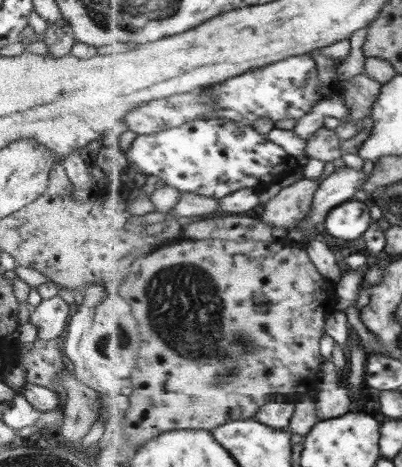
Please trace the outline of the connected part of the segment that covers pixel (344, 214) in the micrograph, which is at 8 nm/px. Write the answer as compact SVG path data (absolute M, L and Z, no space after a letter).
M351 200L331 210L324 222L331 237L352 241L364 236L372 221L370 204Z

